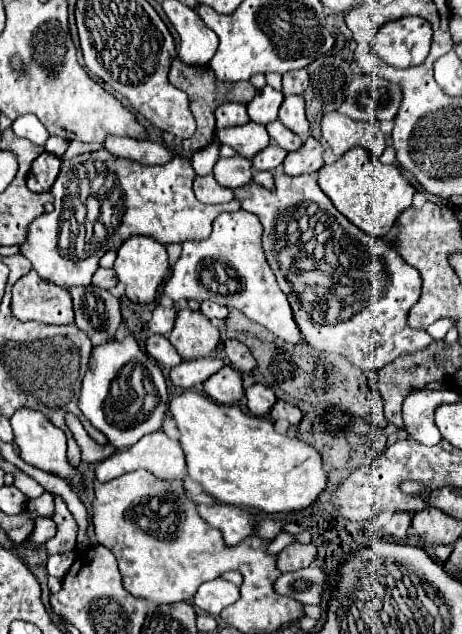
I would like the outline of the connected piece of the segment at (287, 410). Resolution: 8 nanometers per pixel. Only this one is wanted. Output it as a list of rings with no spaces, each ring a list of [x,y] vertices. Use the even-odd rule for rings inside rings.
[[[283,400],[275,402],[269,416],[271,416],[271,420],[287,420],[293,426],[297,426],[301,422],[301,418],[303,418],[303,414],[301,414],[301,410],[297,406],[293,406],[289,402],[283,402]]]

